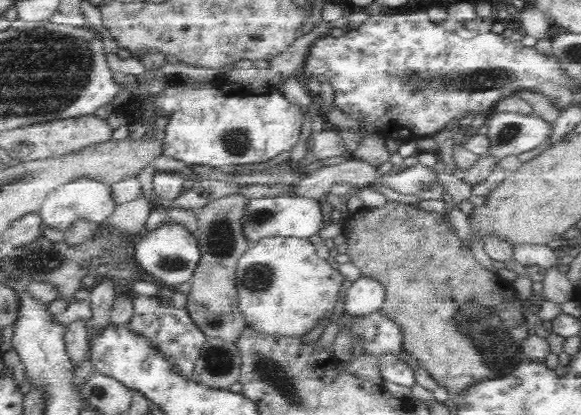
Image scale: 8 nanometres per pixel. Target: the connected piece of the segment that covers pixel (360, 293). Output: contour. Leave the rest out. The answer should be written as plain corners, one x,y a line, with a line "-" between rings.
360,277
348,287
345,294
345,314
363,317
378,312
384,302
384,286
376,280

